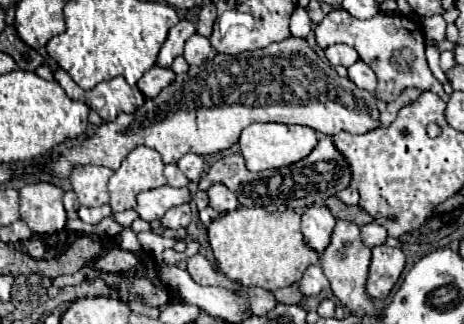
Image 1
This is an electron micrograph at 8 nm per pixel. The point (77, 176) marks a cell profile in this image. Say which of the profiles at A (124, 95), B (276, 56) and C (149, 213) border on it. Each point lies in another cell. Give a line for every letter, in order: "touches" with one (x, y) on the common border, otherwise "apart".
A: apart
B: touches (90, 164)
C: apart

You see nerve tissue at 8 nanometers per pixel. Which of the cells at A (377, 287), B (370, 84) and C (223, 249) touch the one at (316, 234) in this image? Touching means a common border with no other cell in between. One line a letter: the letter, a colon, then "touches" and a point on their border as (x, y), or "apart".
A: apart
B: apart
C: touches (304, 236)

